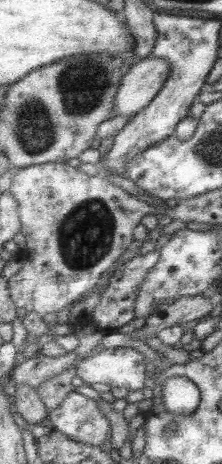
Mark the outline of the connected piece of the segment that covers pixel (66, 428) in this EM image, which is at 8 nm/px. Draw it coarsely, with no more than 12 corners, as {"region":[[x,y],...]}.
{"region":[[75,389],[49,421],[79,443],[102,447],[111,423]]}

